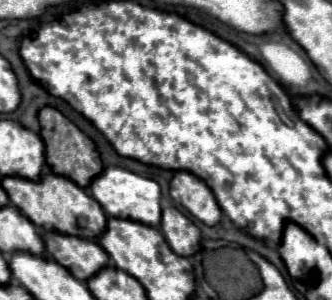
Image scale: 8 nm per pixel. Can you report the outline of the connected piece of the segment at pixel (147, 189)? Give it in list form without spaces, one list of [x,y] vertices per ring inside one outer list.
[[[107,167],[107,169],[103,169],[101,175],[97,175],[91,181],[89,193],[93,199],[99,201],[99,205],[103,207],[107,217],[133,219],[133,221],[141,221],[151,227],[159,227],[159,223],[161,223],[161,203],[159,203],[161,191],[153,179],[141,177],[123,167]]]

